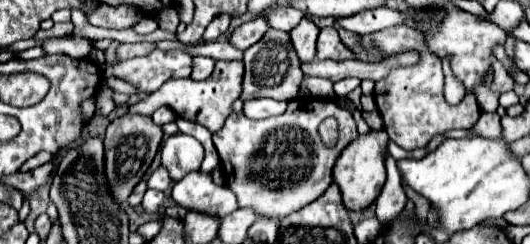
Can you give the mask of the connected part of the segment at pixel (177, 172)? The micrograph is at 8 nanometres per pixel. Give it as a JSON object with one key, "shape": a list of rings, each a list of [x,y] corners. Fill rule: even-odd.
{"shape":[[[184,133],[168,137],[162,145],[162,165],[168,169],[174,181],[180,181],[186,173],[198,171],[204,159],[202,145]]]}

